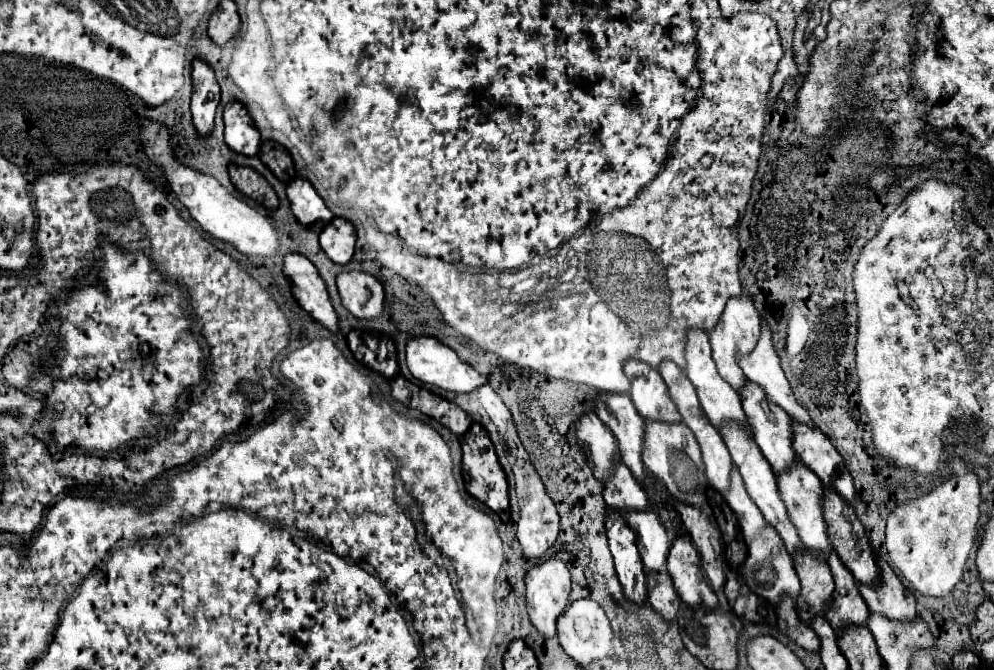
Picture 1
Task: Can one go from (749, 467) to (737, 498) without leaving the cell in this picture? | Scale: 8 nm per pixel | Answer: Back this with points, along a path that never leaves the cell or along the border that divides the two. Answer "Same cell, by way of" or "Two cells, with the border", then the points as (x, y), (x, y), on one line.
Two cells, with the border (733, 464), (738, 466), (746, 486), (746, 491), (762, 512), (767, 524)

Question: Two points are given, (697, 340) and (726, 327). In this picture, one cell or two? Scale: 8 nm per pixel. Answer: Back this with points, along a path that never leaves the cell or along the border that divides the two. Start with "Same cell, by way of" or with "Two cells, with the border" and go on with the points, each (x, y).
Two cells, with the border (706, 332), (709, 337), (709, 342), (712, 350), (712, 357), (714, 358), (718, 373), (728, 383), (730, 383), (730, 385), (738, 392)

